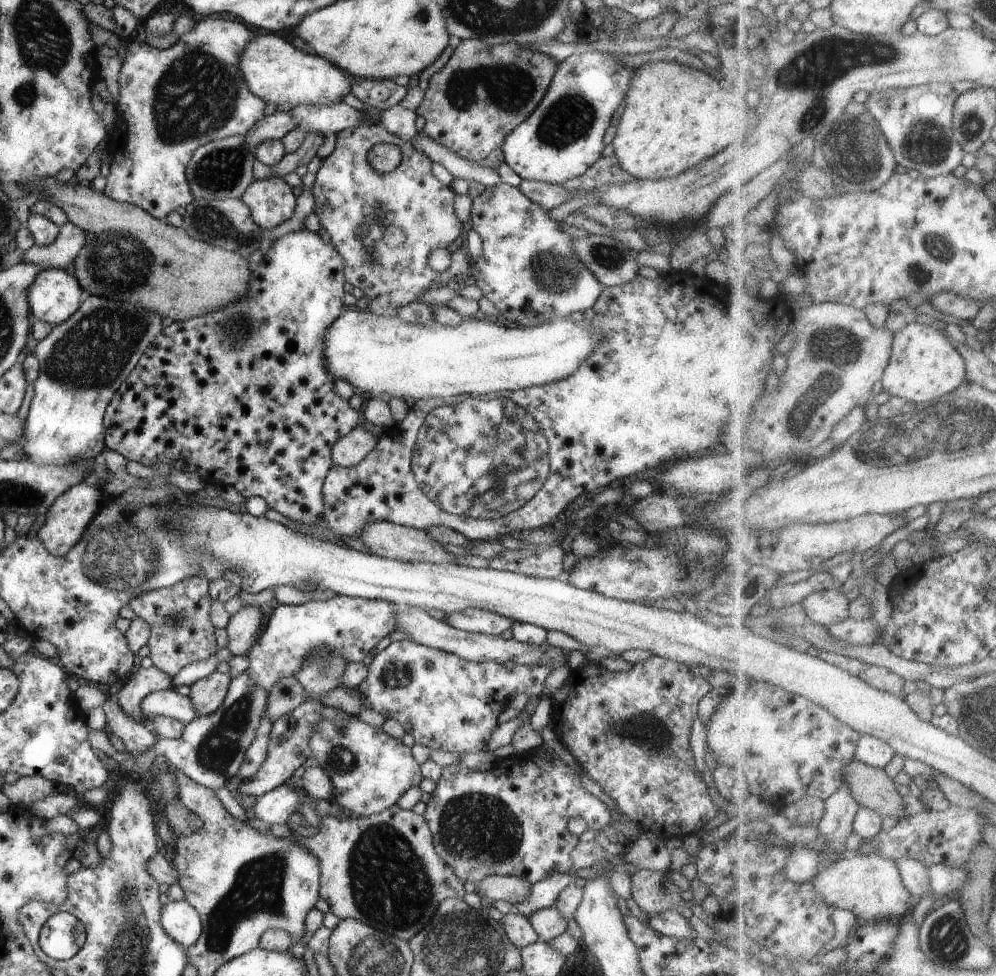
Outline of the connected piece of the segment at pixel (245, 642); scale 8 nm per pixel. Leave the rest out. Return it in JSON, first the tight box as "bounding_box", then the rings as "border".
{"bounding_box":[225,605,266,657],"border":[[[260,605],[242,607],[236,614],[231,615],[225,629],[229,638],[227,648],[232,652],[232,657],[249,651],[260,638],[264,624],[266,617]]]}

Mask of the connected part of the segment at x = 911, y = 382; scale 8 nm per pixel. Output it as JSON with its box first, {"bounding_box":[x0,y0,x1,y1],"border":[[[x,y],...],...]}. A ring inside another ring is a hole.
{"bounding_box":[882,323,968,404],"border":[[[912,323],[895,334],[895,351],[882,381],[884,390],[892,397],[906,398],[918,404],[940,402],[968,380],[968,361],[942,329]]]}

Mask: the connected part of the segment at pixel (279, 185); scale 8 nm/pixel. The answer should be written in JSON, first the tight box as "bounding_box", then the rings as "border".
{"bounding_box":[241,178,297,233],"border":[[[283,178],[255,179],[241,196],[250,208],[254,222],[265,233],[286,222],[295,213],[297,198]]]}

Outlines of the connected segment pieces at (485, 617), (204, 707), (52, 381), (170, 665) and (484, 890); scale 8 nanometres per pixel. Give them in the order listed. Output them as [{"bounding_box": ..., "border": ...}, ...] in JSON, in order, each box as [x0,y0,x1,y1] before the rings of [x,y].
[{"bounding_box":[444,607,513,636],"border":[[[474,607],[446,614],[444,622],[452,626],[452,628],[456,628],[456,630],[490,634],[492,636],[501,636],[502,632],[510,630],[510,626],[513,623],[513,621],[504,618],[504,616]]]},{"bounding_box":[190,670,231,718],"border":[[[216,670],[190,686],[190,702],[196,708],[198,718],[210,716],[222,706],[230,683],[231,676],[228,673]]]},{"bounding_box":[22,295,164,466],"border":[[[92,295],[80,304],[80,308],[78,308],[64,324],[53,327],[52,332],[50,332],[44,340],[38,342],[36,348],[34,348],[34,354],[36,354],[36,358],[40,360],[41,365],[40,374],[34,381],[35,392],[29,414],[25,419],[26,426],[24,426],[24,440],[22,440],[24,456],[26,456],[28,460],[32,460],[34,464],[38,464],[38,466],[40,466],[40,464],[42,464],[42,466],[44,466],[44,464],[46,464],[46,466],[50,466],[50,464],[54,464],[54,466],[64,466],[72,464],[72,462],[78,462],[78,460],[96,458],[106,447],[104,442],[104,430],[106,430],[104,426],[104,416],[106,407],[110,404],[115,392],[120,388],[124,379],[128,378],[130,372],[136,368],[136,364],[138,364],[138,360],[140,360],[142,354],[148,350],[148,346],[152,344],[153,340],[156,340],[156,336],[164,330],[164,327],[164,320],[162,320],[160,314],[156,314],[154,310],[148,310],[148,308],[144,308],[144,306],[132,302],[132,300],[110,300],[110,298],[99,298],[98,296]]]},{"bounding_box":[129,576,218,681],"border":[[[196,576],[170,587],[142,592],[129,602],[136,616],[148,622],[150,627],[147,645],[153,665],[166,672],[171,681],[182,668],[206,660],[218,650],[216,629],[210,622],[212,598],[208,593],[208,583],[208,580]]]},{"bounding_box":[476,875,532,905],"border":[[[500,875],[486,876],[476,884],[476,891],[486,896],[488,900],[493,900],[493,902],[504,900],[513,905],[522,902],[530,894],[530,888],[532,884],[527,880]]]}]

